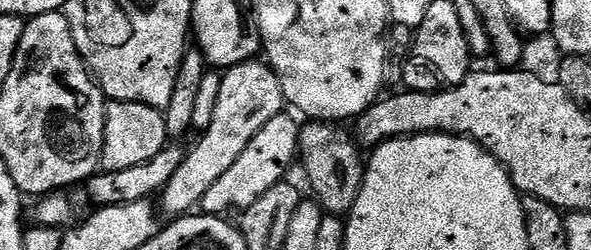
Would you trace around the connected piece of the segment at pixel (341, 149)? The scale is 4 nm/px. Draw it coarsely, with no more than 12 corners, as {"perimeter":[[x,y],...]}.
{"perimeter":[[330,121],[307,122],[300,167],[327,215],[360,197],[364,155]]}

